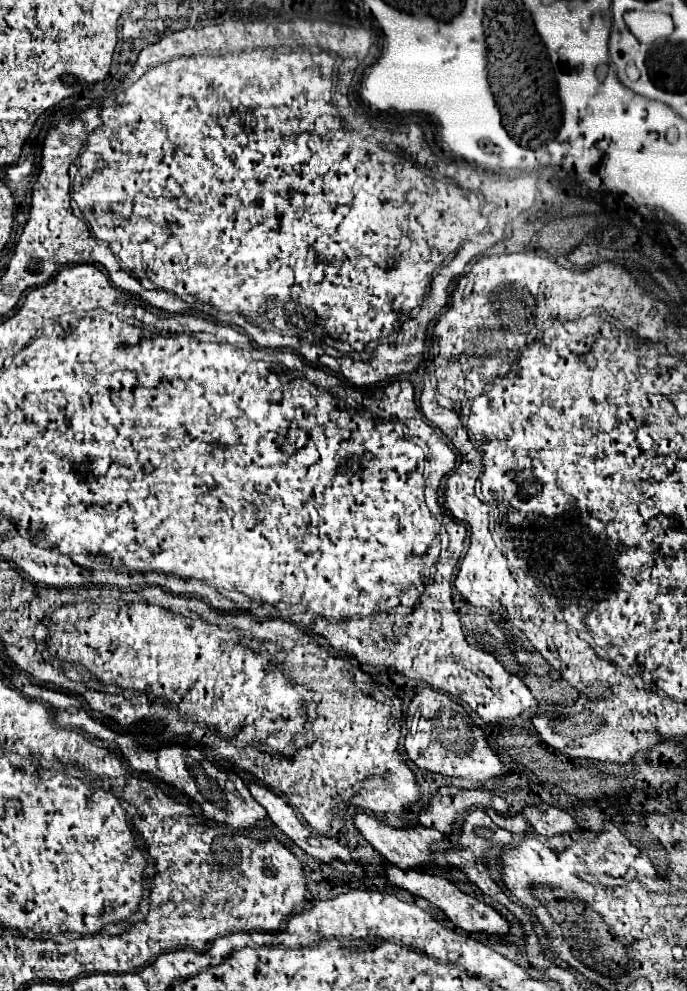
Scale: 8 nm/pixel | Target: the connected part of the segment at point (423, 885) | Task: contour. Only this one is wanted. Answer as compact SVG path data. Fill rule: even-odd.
M384 861L384 867L386 867L386 877L392 885L396 887L402 887L406 891L410 891L412 895L418 895L418 897L424 897L428 899L430 903L434 903L436 907L440 907L446 917L460 929L468 931L468 933L480 933L480 931L486 931L486 933L498 933L498 935L504 935L508 933L508 923L496 913L496 909L492 909L490 905L462 893L456 885L452 885L448 879L444 877L438 877L438 875L430 875L430 873L420 873L420 871L404 871L404 869L398 869L396 865Z

